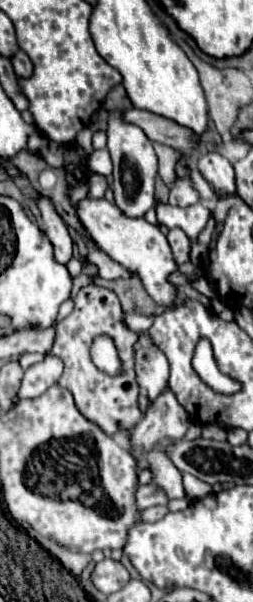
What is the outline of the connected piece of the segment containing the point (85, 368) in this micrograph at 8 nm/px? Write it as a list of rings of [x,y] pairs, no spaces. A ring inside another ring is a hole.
[[[89,284],[77,292],[73,302],[75,302],[73,312],[65,320],[53,322],[55,344],[49,350],[49,354],[61,358],[65,364],[59,384],[73,394],[79,412],[85,418],[89,418],[91,422],[99,424],[109,436],[113,436],[121,430],[131,430],[143,416],[139,410],[139,402],[137,402],[137,398],[139,398],[137,378],[133,374],[133,342],[137,342],[137,334],[125,326],[123,310],[121,310],[119,298],[113,290],[101,288],[97,284]],[[99,334],[109,334],[115,340],[115,346],[123,360],[121,376],[109,376],[109,374],[97,370],[97,366],[93,364],[89,348],[91,348],[93,338]]]

